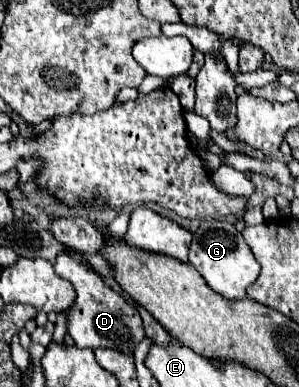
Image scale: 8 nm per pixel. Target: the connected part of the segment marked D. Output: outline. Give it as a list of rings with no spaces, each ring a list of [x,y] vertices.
[[[59,253],[55,259],[55,271],[57,275],[65,277],[67,281],[73,283],[75,287],[75,301],[73,305],[63,311],[67,315],[67,333],[73,337],[77,347],[109,347],[109,349],[119,349],[125,353],[133,353],[135,345],[143,341],[143,323],[137,313],[137,309],[123,299],[117,291],[113,291],[95,271],[89,271],[85,265],[77,263],[73,257]]]

